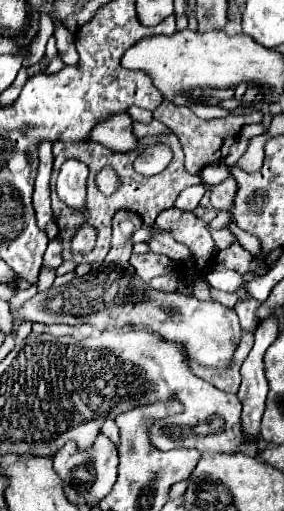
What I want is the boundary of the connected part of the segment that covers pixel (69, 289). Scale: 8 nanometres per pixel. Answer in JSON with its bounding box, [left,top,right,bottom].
[18,209,242,369]

